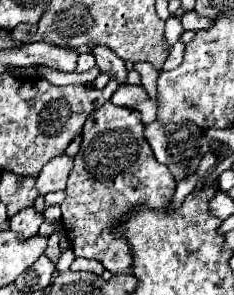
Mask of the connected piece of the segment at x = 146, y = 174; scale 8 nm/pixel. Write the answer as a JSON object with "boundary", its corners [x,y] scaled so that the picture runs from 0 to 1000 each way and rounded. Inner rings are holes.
{"boundary":[[[457,346],[372,393],[346,508],[321,529],[278,651],[286,671],[261,685],[261,753],[321,868],[423,881],[483,929],[543,929],[568,888],[560,841],[543,814],[474,786],[474,766],[585,692],[697,705],[748,658],[748,603],[714,563],[662,542],[611,461],[603,386]]]}

